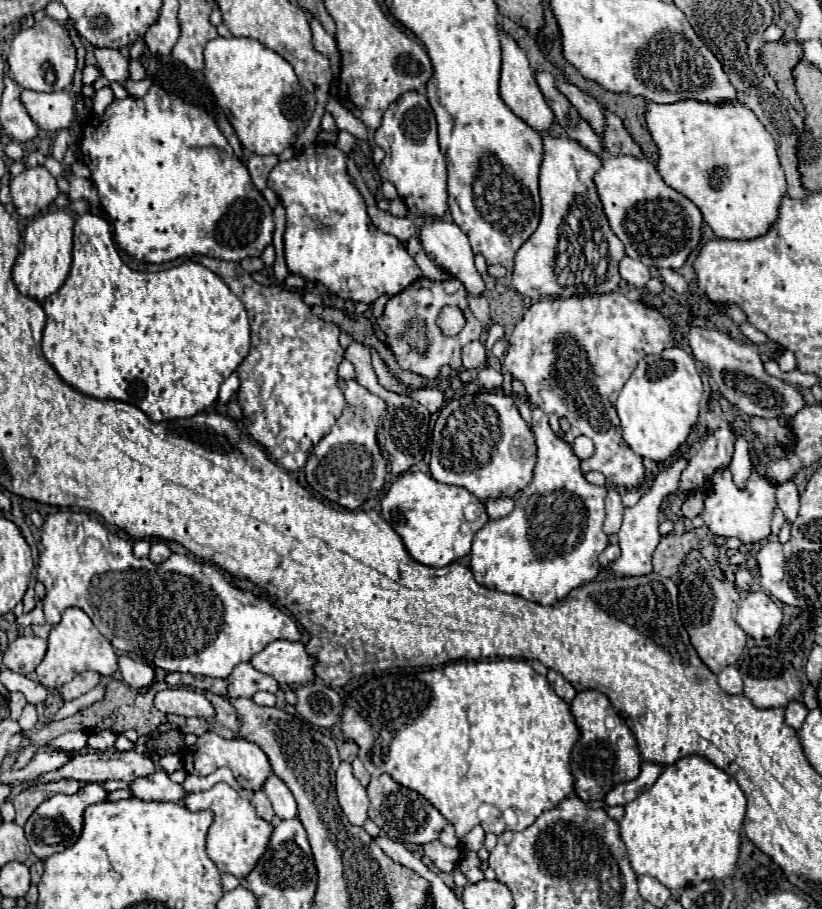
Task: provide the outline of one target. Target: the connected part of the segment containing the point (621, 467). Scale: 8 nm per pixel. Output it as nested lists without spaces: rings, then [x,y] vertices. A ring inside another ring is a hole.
[[[612,291],[608,295],[584,295],[584,297],[546,297],[542,301],[532,303],[530,309],[524,313],[524,317],[516,323],[508,339],[504,367],[512,373],[514,379],[518,379],[524,385],[528,401],[538,405],[550,417],[550,425],[554,433],[562,435],[568,443],[572,443],[578,435],[586,435],[594,441],[596,445],[594,455],[582,461],[584,473],[600,471],[616,487],[632,489],[634,485],[640,485],[646,479],[646,473],[644,473],[642,457],[634,455],[628,443],[622,439],[622,429],[614,407],[616,397],[642,357],[652,353],[662,353],[664,349],[670,347],[676,347],[670,321],[664,319],[660,311],[640,301],[634,303],[620,291]],[[546,349],[552,351],[552,363],[550,357],[546,361]],[[560,419],[570,421],[568,433],[560,431]]]

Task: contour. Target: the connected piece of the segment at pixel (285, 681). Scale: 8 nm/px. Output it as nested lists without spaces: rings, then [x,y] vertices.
[[[272,641],[258,655],[254,655],[250,663],[258,671],[274,677],[280,685],[306,685],[316,679],[314,663],[318,663],[318,659],[306,651],[306,645],[302,641]]]

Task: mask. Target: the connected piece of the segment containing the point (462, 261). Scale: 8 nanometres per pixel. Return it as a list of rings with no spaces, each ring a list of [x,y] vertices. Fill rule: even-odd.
[[[428,219],[422,229],[420,229],[420,241],[424,245],[426,255],[444,271],[448,271],[450,275],[454,275],[456,279],[460,279],[466,285],[468,293],[480,295],[484,291],[484,281],[480,277],[480,273],[474,267],[474,253],[470,249],[470,241],[466,237],[466,233],[452,221],[446,219]]]

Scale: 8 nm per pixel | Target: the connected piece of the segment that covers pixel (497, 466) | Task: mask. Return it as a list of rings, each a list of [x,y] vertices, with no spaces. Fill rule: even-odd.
[[[494,391],[464,395],[440,411],[432,431],[430,459],[430,473],[436,481],[460,485],[480,501],[502,495],[514,497],[530,483],[534,465],[534,435],[510,395]]]

